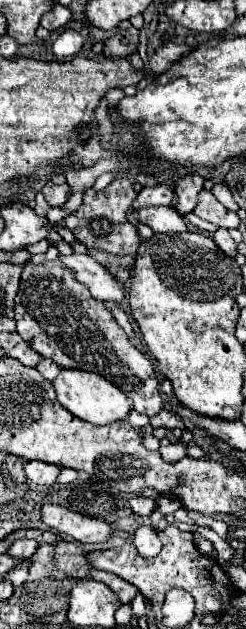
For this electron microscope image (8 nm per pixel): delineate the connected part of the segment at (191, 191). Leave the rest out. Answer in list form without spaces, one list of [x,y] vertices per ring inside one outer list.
[[[196,173],[186,175],[176,183],[176,189],[174,189],[176,195],[178,195],[176,211],[180,215],[188,215],[188,213],[194,211],[194,207],[198,203],[198,193],[202,191],[202,183],[204,183],[204,179]]]

